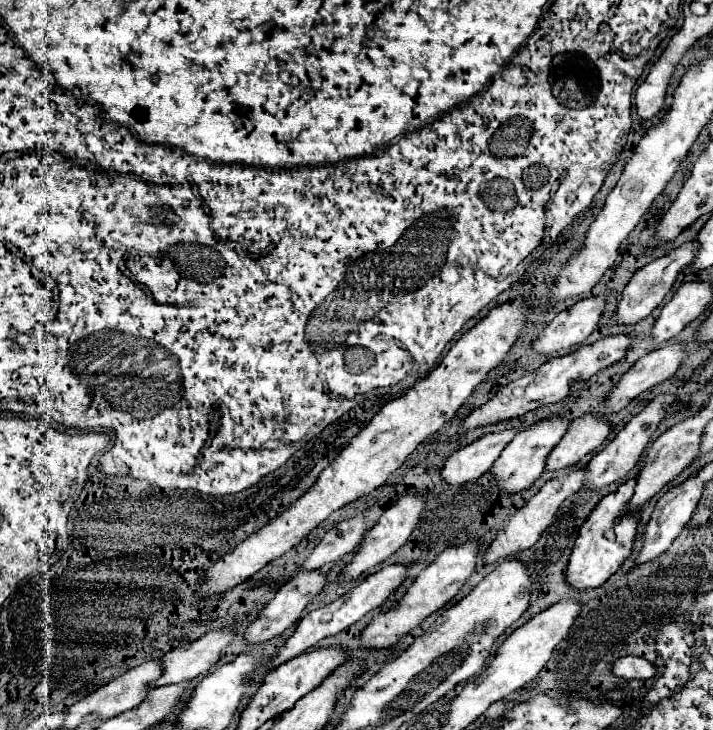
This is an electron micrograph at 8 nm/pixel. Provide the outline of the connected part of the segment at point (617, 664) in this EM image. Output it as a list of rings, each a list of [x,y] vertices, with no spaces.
[[[623,656],[613,662],[611,672],[623,680],[647,680],[655,674],[655,666],[649,664],[645,658]]]

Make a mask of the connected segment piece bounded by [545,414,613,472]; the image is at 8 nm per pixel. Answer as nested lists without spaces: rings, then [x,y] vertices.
[[[587,414],[583,418],[573,420],[567,436],[563,436],[563,440],[559,440],[559,444],[547,456],[545,472],[569,468],[569,466],[577,464],[583,456],[599,450],[601,444],[605,442],[605,438],[609,436],[611,428],[613,426],[607,424],[601,416],[595,418],[595,416]]]

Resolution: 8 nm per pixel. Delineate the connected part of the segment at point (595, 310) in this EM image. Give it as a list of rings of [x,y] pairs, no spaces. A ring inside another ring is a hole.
[[[591,296],[573,304],[567,310],[559,312],[531,342],[533,350],[539,354],[555,354],[571,346],[581,344],[597,326],[605,308],[603,296]]]

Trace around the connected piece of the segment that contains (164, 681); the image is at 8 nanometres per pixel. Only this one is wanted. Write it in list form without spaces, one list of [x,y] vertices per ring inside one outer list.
[[[231,628],[213,630],[195,642],[183,644],[175,650],[167,652],[161,658],[163,676],[159,676],[159,680],[153,680],[149,684],[149,688],[179,684],[179,682],[193,680],[193,678],[209,672],[211,666],[217,664],[221,652],[231,644],[233,638],[235,638],[235,630],[231,630]]]

